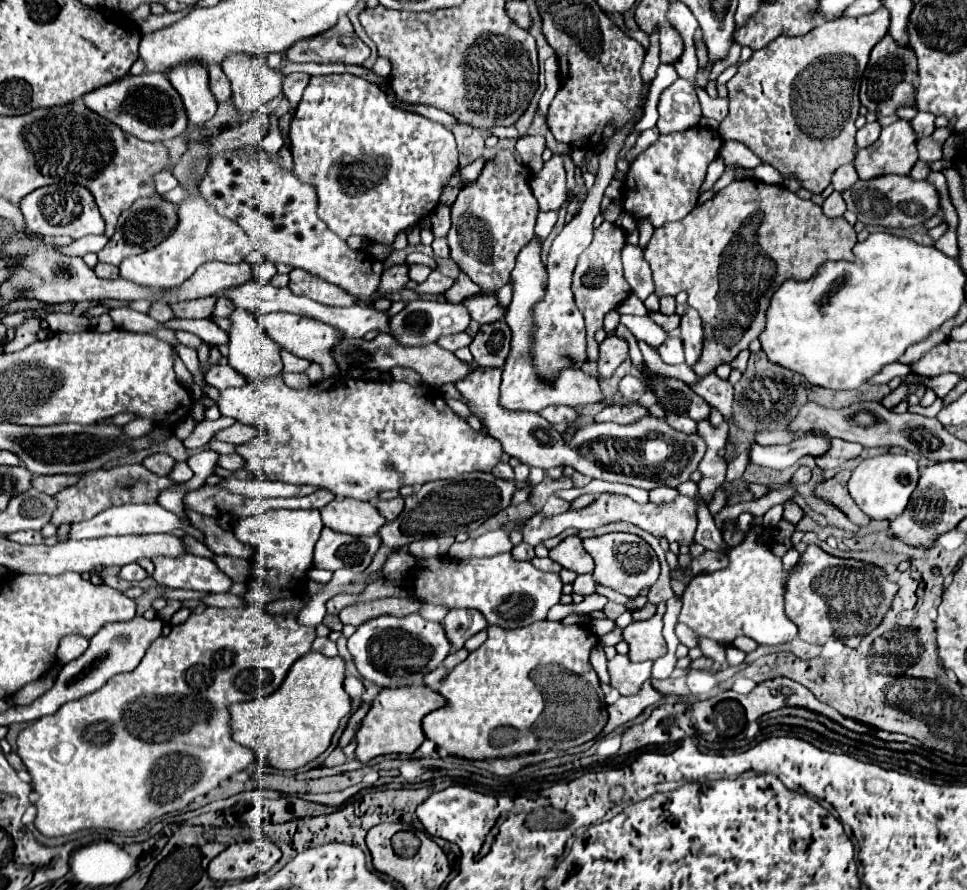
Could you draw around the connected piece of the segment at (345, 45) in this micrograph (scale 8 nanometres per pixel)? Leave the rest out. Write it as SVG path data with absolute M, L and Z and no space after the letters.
M347 16L339 18L339 24L323 36L313 36L311 40L299 40L287 50L289 62L343 62L343 64L363 64L369 56L369 48L357 38Z

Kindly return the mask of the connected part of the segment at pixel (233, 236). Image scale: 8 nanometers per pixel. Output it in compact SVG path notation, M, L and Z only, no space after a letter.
M199 194L185 200L177 208L179 224L171 232L167 240L163 240L157 248L147 250L137 256L129 256L119 264L121 276L141 286L159 286L159 288L175 288L183 284L201 264L217 260L217 262L241 262L251 252L251 242L247 234L231 220L221 218L211 204L207 204Z

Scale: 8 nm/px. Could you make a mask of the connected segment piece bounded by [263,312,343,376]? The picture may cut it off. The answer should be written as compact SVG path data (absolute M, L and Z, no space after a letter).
M271 312L263 316L263 326L267 330L267 334L287 352L305 358L309 362L317 362L325 376L331 374L339 374L339 368L335 364L335 360L331 360L331 348L343 338L343 332L335 332L335 328L331 328L329 324L323 324L319 320L311 320L305 316L295 316L295 314L287 314L287 312Z

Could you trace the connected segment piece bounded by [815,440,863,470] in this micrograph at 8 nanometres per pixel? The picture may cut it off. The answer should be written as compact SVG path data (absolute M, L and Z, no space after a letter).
M831 440L829 452L825 456L815 458L815 464L821 470L835 470L843 462L847 462L851 458L857 458L861 452L863 452L861 444L851 444L851 442L845 442L845 440Z

